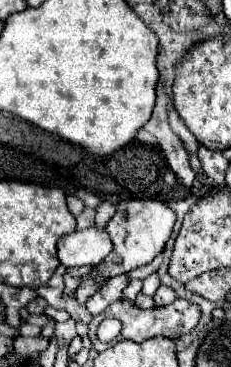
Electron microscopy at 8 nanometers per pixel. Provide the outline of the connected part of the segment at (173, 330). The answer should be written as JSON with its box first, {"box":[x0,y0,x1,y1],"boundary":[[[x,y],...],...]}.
{"box":[89,299,201,351],"boundary":[[[177,299],[173,301],[171,305],[165,305],[165,307],[153,307],[153,309],[139,309],[135,303],[129,303],[129,301],[115,301],[111,303],[101,315],[93,317],[91,319],[91,325],[89,325],[89,337],[93,341],[93,347],[97,351],[103,351],[109,347],[109,343],[99,343],[97,341],[97,327],[101,323],[101,319],[107,319],[107,317],[115,317],[121,321],[123,325],[123,331],[119,333],[119,337],[115,341],[123,341],[123,339],[131,339],[131,341],[137,341],[141,343],[143,339],[151,339],[151,337],[157,337],[157,335],[163,335],[163,337],[171,337],[171,339],[177,339],[189,331],[193,331],[201,319],[201,307],[187,301],[187,299]]]}

